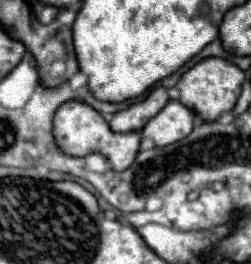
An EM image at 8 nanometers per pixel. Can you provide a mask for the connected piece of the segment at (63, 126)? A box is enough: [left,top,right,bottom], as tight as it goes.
[53,100,141,172]

